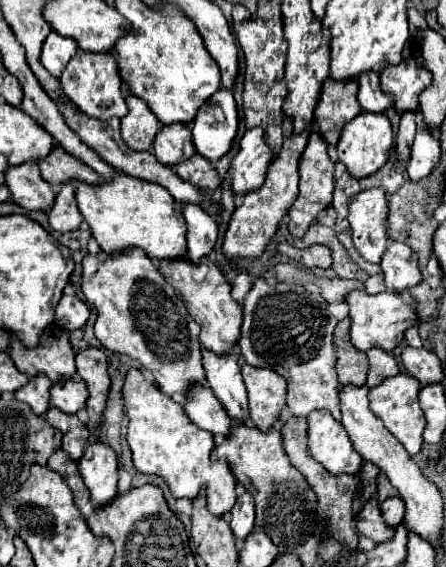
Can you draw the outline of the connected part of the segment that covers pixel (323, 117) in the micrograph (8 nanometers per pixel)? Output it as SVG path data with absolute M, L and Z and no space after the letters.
M328 79L322 87L322 97L314 111L314 121L318 123L322 137L330 147L336 147L344 123L362 113L362 107L356 101L356 93L356 81L338 83Z

